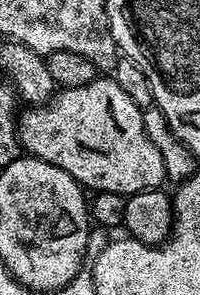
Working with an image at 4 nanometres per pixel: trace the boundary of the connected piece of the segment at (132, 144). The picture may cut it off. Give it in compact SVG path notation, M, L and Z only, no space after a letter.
M99 75L87 85L55 92L45 105L23 108L18 123L18 139L21 148L29 156L39 157L68 171L72 179L90 191L116 191L129 195L149 189L162 189L162 181L167 180L164 159L160 159L156 143L152 143L144 131L142 110L136 103L132 103L132 99L128 99L128 95L124 95L120 83L116 83L110 75Z

